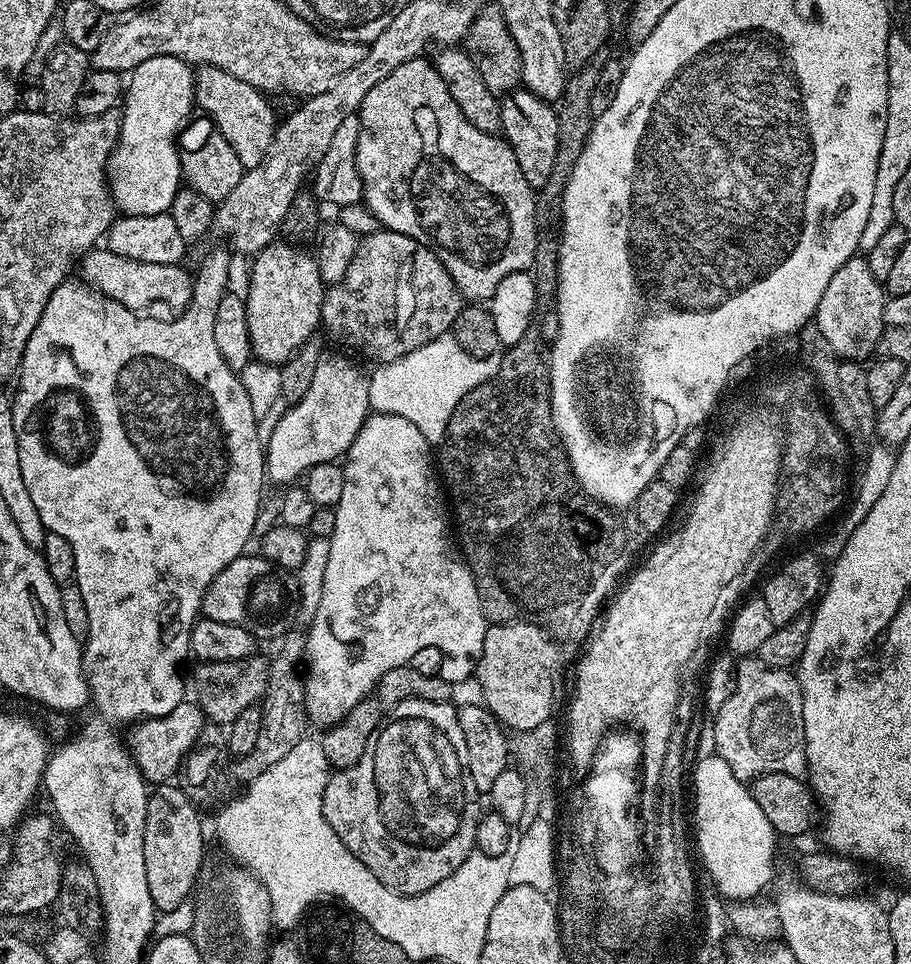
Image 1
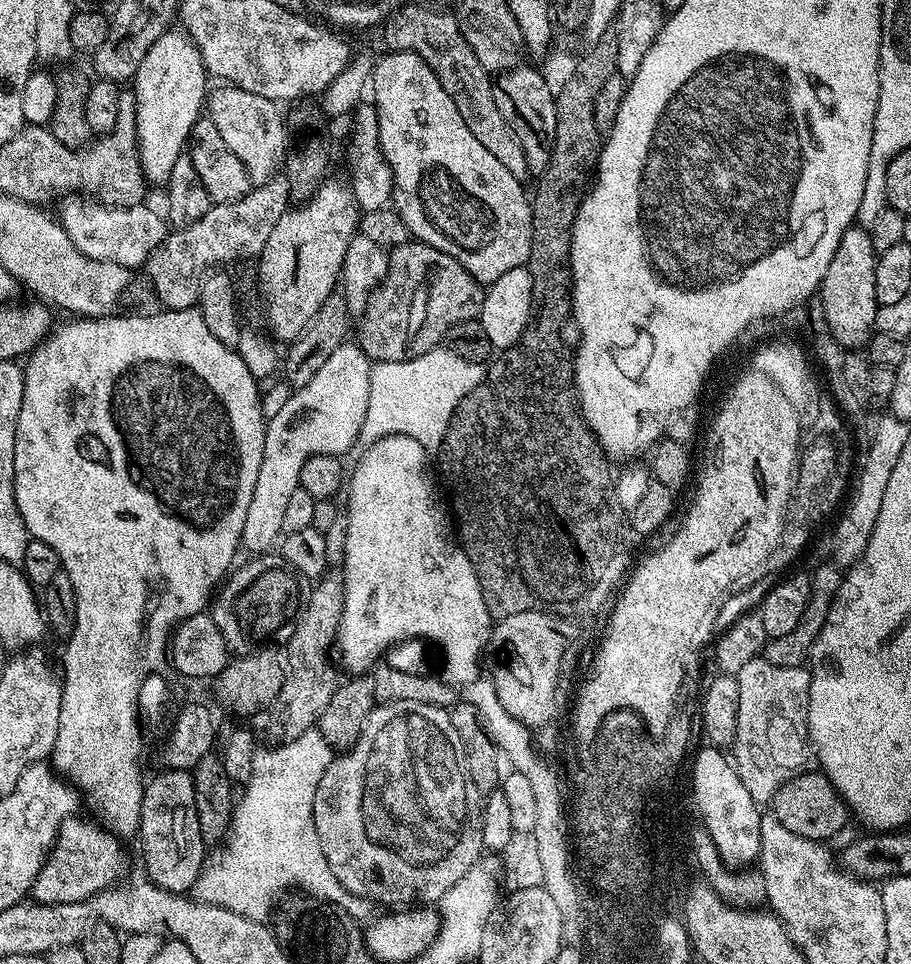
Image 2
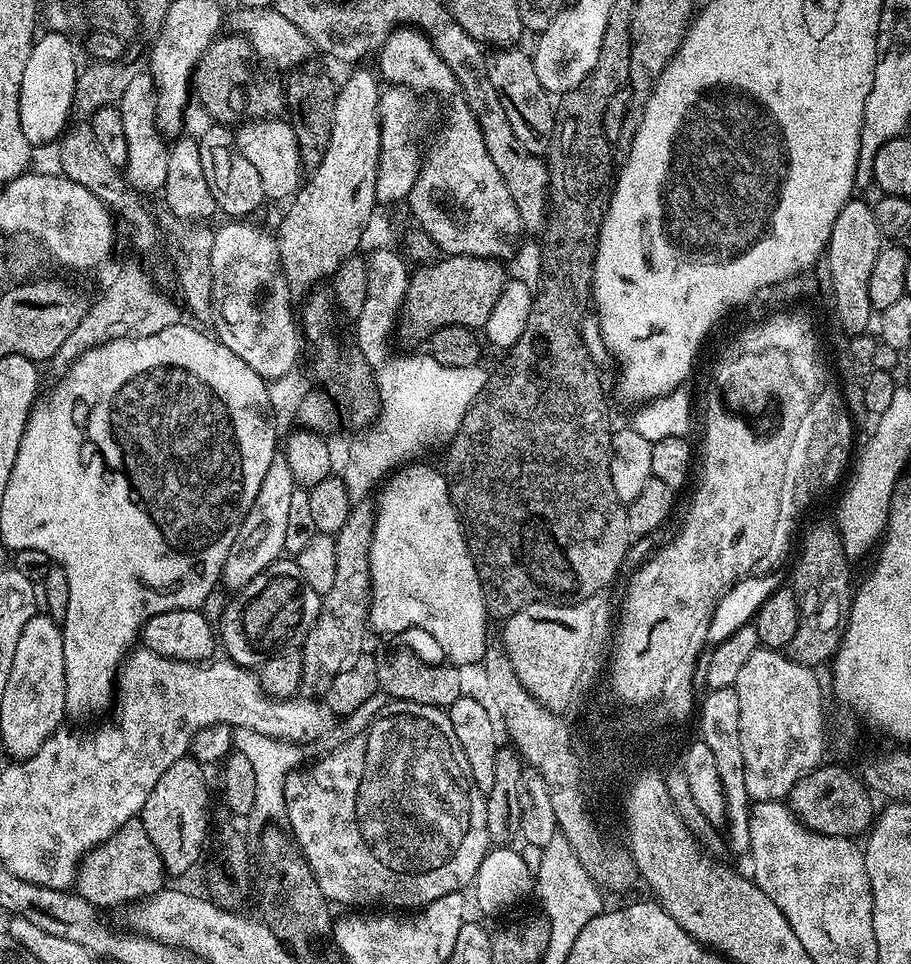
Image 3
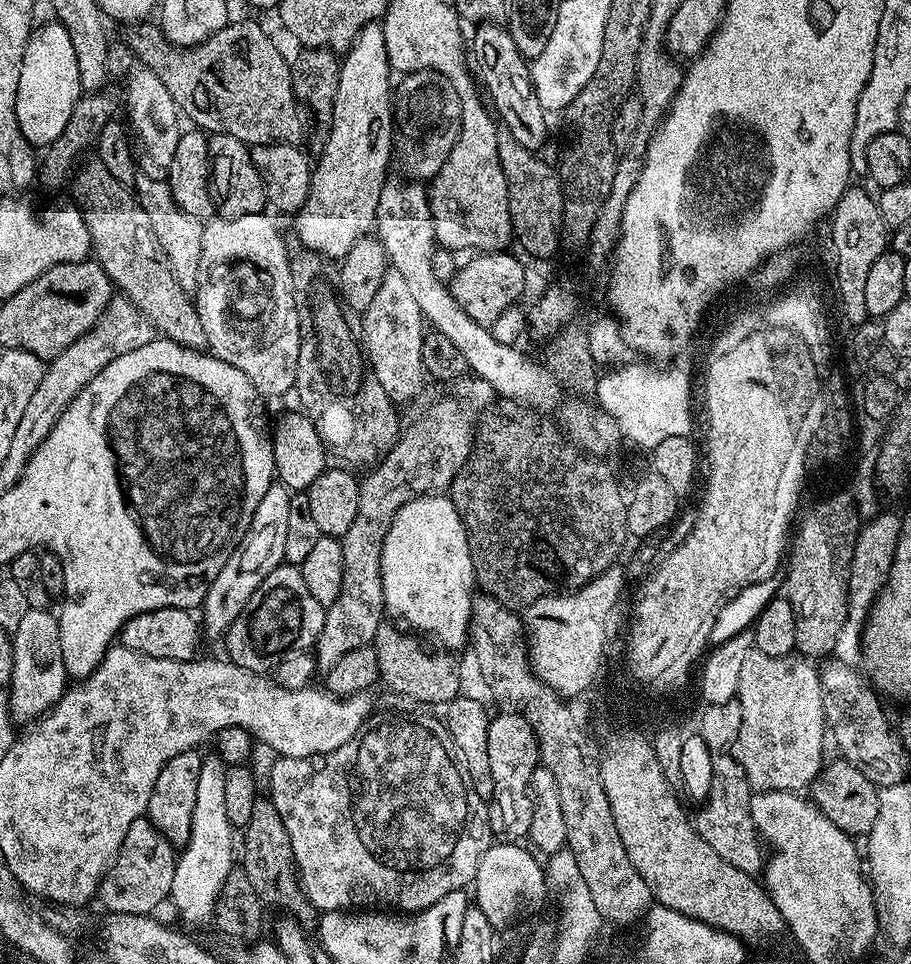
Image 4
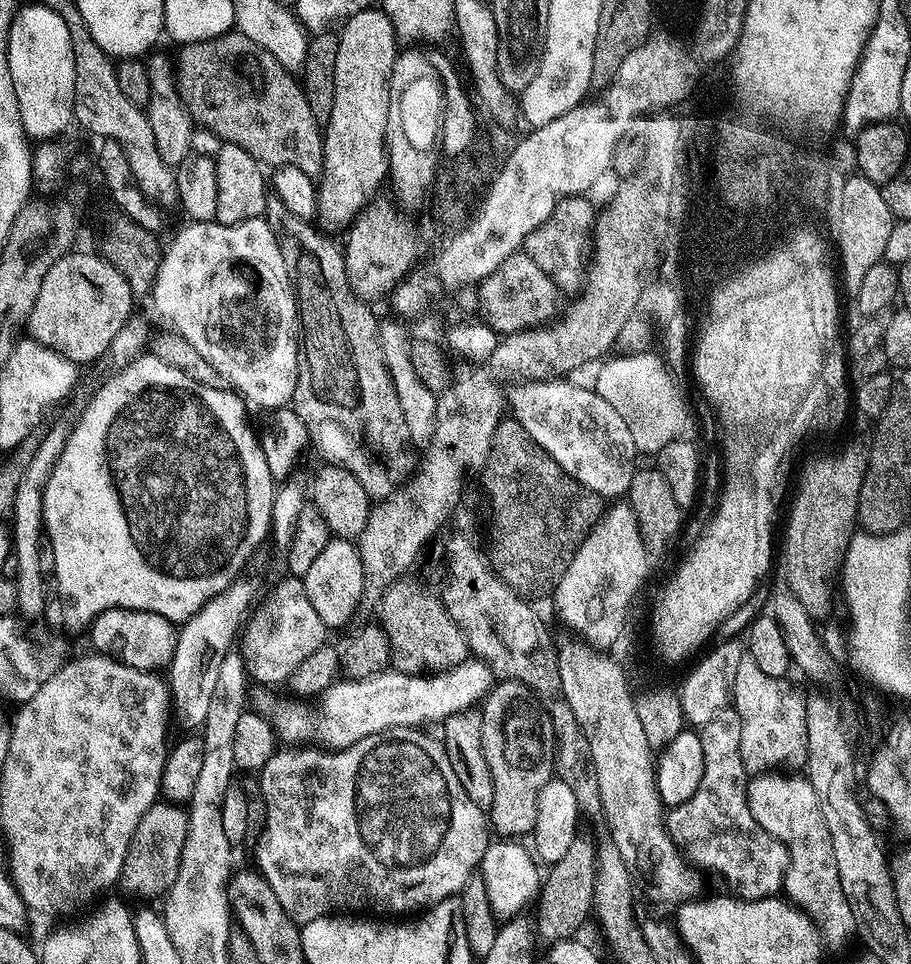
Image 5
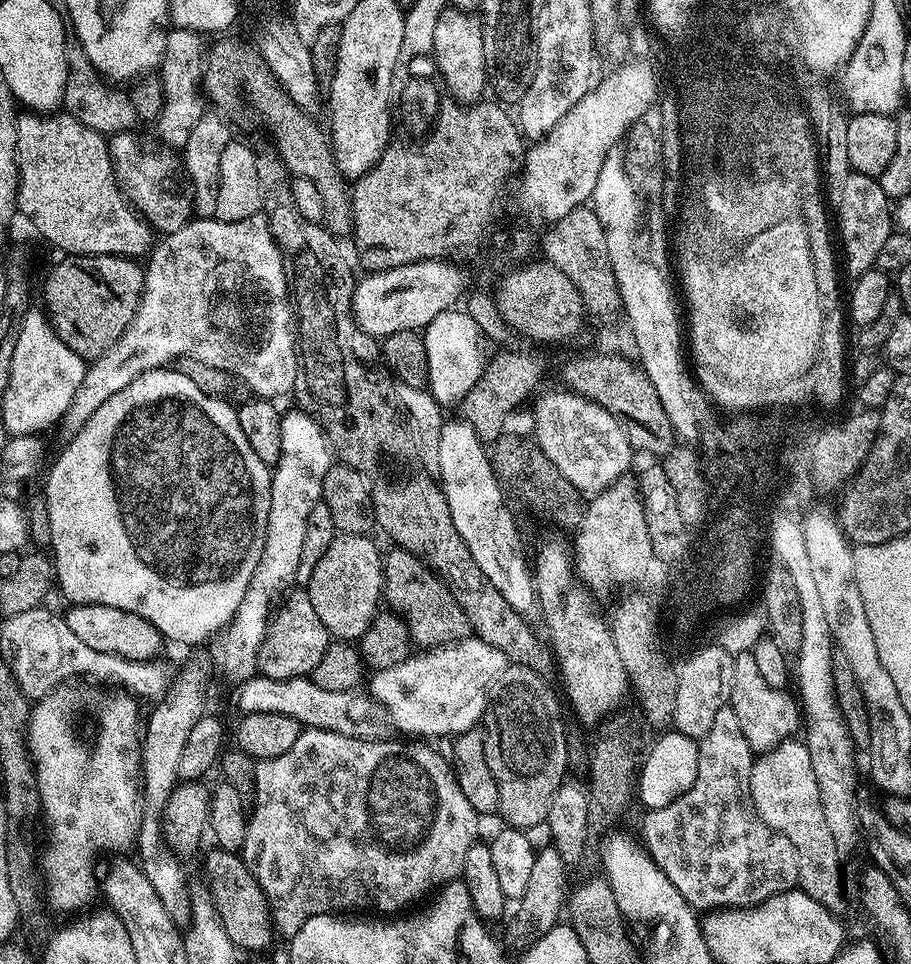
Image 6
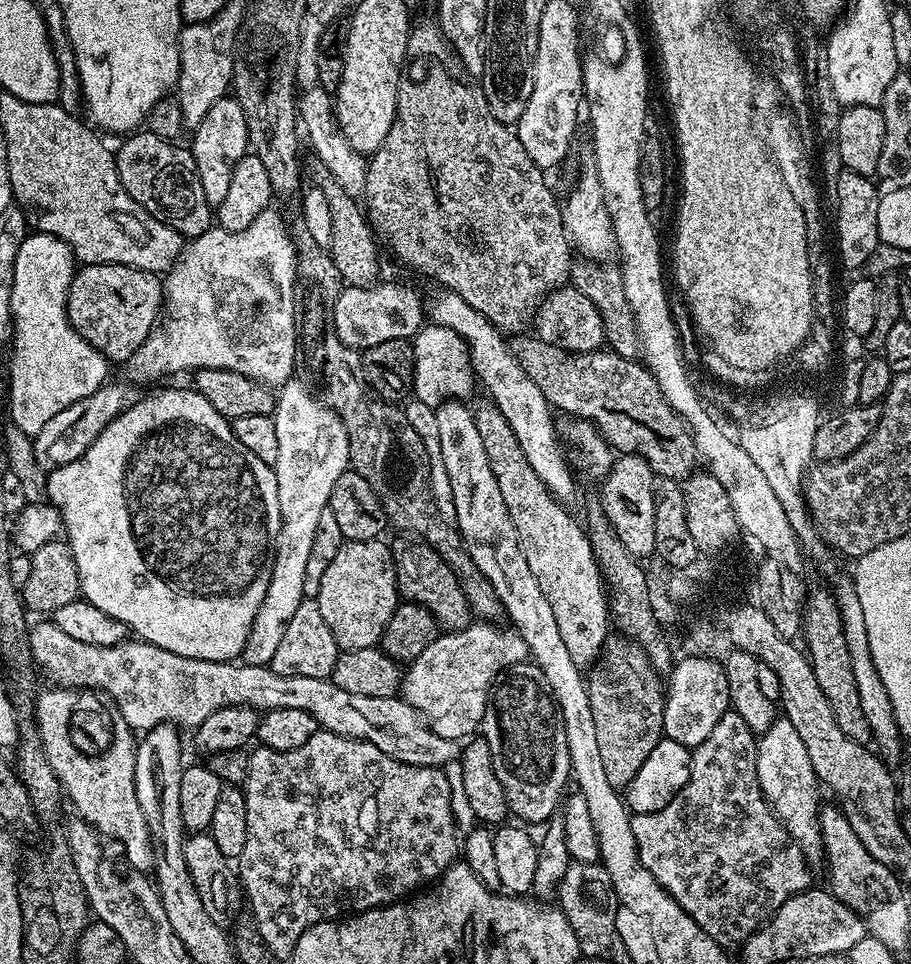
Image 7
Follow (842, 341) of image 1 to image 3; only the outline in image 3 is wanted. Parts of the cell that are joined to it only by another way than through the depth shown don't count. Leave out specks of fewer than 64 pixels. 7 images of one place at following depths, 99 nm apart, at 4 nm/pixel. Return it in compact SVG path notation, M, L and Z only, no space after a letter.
M859 198L848 200L834 222L834 230L830 230L826 249L828 280L832 283L832 304L836 307L836 316L848 336L867 333L868 323L871 320L873 323L874 320L868 283L874 258L878 258L878 250L882 247L882 233L872 210L873 205L867 204L864 200Z

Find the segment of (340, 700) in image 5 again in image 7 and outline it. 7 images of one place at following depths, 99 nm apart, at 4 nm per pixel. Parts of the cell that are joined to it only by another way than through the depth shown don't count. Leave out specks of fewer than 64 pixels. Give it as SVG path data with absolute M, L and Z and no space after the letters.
M472 622L467 628L445 631L407 665L398 689L399 695L431 724L434 734L457 742L471 737L475 733L472 731L483 725L484 705L488 703L488 689L492 687L492 681L503 668L529 659L528 647L520 633L508 626L500 629L496 626L492 622Z

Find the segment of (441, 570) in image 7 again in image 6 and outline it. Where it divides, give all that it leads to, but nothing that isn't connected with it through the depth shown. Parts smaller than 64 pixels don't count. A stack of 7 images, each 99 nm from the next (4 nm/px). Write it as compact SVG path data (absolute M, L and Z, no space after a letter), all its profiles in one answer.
M393 547L392 553L383 557L384 562L384 591L383 599L387 607L395 612L408 627L408 634L413 645L424 650L443 648L458 644L469 639L472 627L462 614L458 602L450 594L443 580L414 554L405 548Z

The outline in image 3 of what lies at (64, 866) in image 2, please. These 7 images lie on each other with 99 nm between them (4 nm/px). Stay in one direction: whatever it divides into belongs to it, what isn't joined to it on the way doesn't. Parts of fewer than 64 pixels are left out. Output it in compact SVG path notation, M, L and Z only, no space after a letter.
M137 818L127 820L108 840L84 853L76 870L74 888L86 902L104 910L120 902L152 896L160 891L165 880L164 863L158 850L154 850L154 842L150 842L150 834L146 834L146 826Z

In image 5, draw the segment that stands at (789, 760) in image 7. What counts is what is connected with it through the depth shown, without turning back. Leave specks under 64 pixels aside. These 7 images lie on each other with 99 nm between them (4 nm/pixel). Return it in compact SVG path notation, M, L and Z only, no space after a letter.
M756 774L748 782L748 801L750 814L754 814L758 826L774 834L788 851L783 895L811 918L827 947L828 944L832 948L842 947L848 939L853 939L855 918L839 884L830 832L811 782L800 774Z

